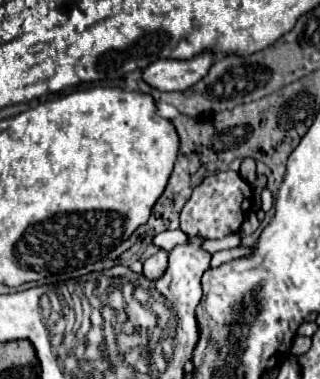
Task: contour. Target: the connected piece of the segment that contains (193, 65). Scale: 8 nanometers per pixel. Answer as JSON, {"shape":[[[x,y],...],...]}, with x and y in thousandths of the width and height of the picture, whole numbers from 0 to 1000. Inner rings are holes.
{"shape":[[[634,135],[597,156],[491,156],[447,187],[447,214],[497,240],[578,240],[628,214],[659,172],[672,166],[672,140]]]}

